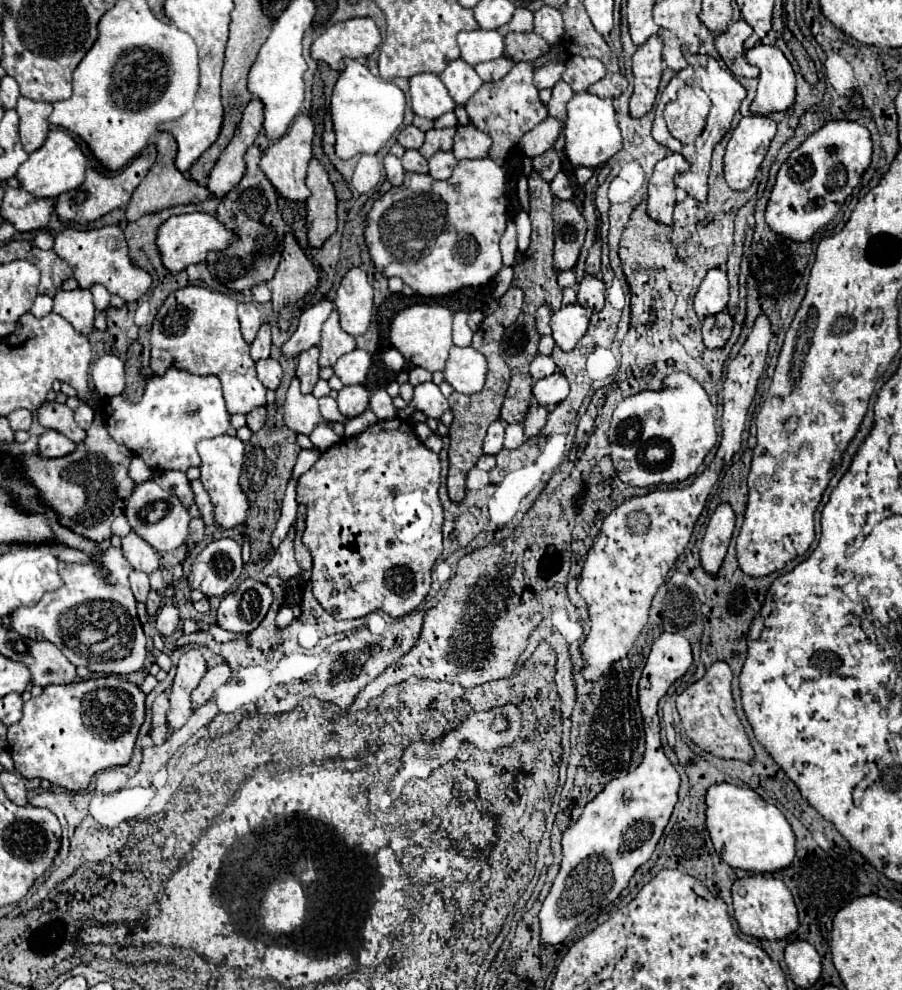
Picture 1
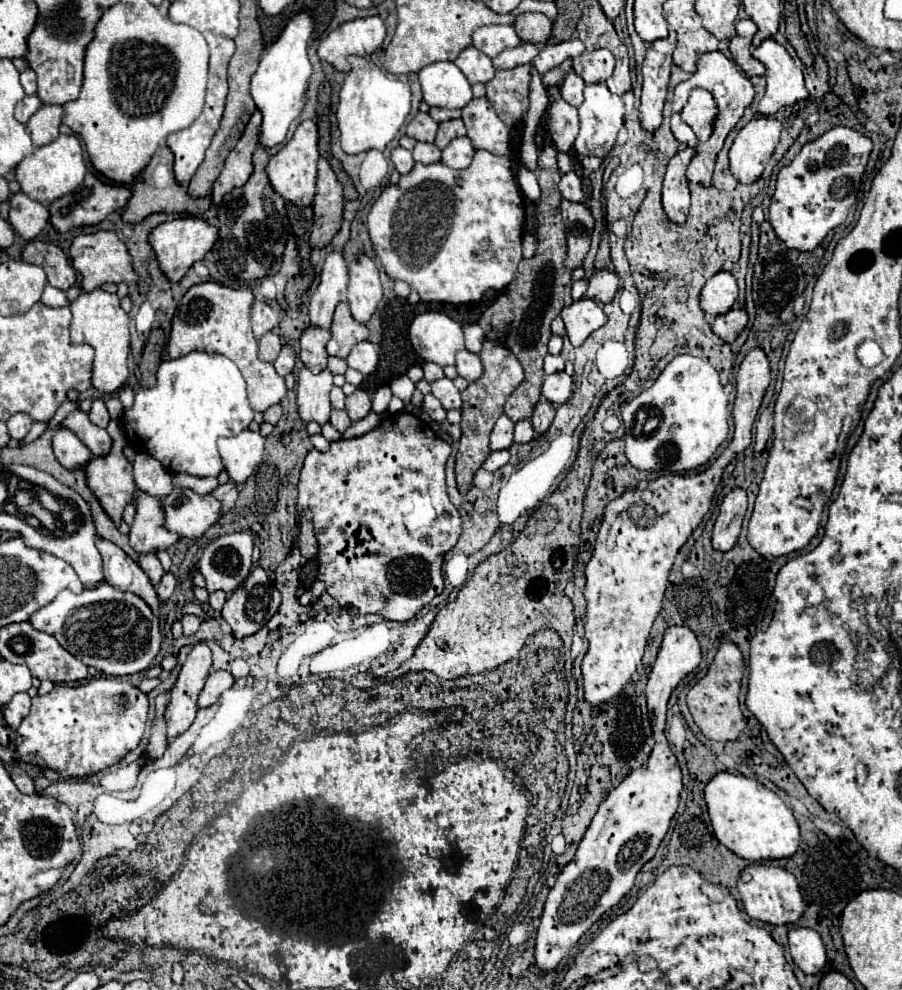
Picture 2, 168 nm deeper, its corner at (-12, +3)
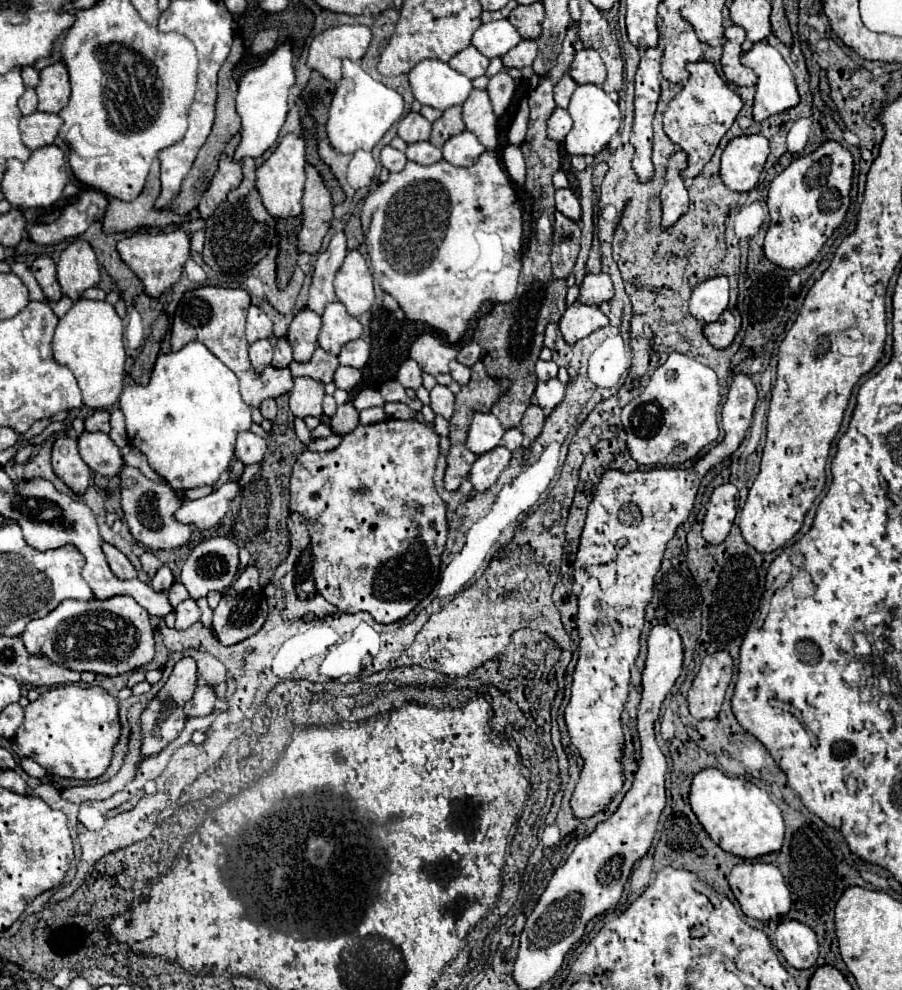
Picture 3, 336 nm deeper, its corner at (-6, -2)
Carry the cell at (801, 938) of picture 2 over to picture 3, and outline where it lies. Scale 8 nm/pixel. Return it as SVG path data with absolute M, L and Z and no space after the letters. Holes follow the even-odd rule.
M782 922L776 930L776 948L798 970L812 968L818 960L818 942L812 928L802 922Z

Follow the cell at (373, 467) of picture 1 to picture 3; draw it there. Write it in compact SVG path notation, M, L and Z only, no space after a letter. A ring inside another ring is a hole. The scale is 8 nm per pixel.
M382 420L358 426L330 452L304 450L290 478L290 512L306 518L312 538L312 576L326 602L344 614L368 612L380 624L406 618L438 584L440 554L448 538L446 504L434 488L438 434L418 420Z

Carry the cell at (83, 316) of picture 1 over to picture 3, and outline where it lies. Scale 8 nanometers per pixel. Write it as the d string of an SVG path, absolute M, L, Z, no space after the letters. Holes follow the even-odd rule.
M80 298L74 306L60 318L52 342L54 358L66 364L78 380L82 390L82 402L94 410L108 410L116 406L122 394L124 362L126 350L122 342L122 318L116 314L114 306L108 302Z

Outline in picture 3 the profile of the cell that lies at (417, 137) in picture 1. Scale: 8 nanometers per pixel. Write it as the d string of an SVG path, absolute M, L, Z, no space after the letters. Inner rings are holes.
M418 112L406 114L398 124L398 136L406 144L416 144L416 142L428 140L430 138L430 130L432 130L432 124Z

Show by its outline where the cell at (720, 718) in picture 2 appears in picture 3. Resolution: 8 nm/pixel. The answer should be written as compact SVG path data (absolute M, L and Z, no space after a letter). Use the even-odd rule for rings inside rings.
M718 650L708 654L702 660L700 672L696 674L690 690L688 690L688 710L696 720L716 720L724 702L724 694L732 682L732 670L734 670L734 660L726 650Z

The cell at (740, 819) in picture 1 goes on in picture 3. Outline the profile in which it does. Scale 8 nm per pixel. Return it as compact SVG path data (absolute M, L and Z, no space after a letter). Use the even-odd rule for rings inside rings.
M706 768L692 780L690 804L702 828L724 852L738 858L758 858L782 848L784 820L780 808L772 802L766 790L754 786L750 780L726 776L716 768Z

